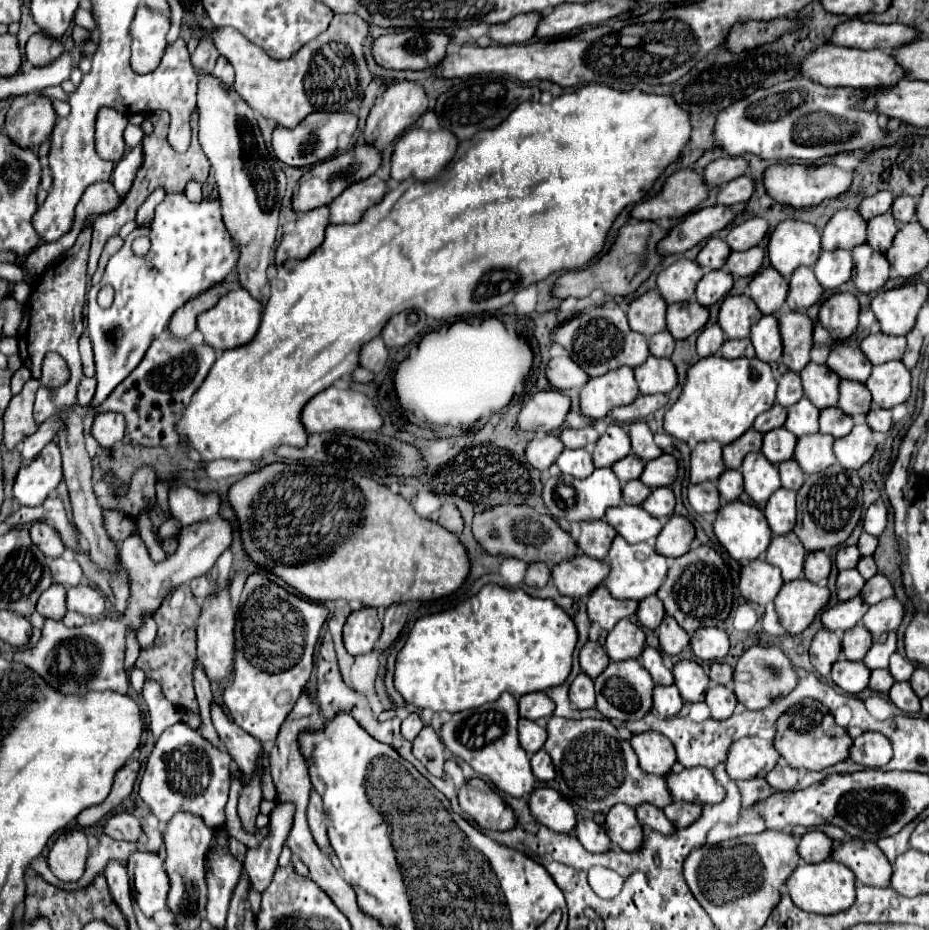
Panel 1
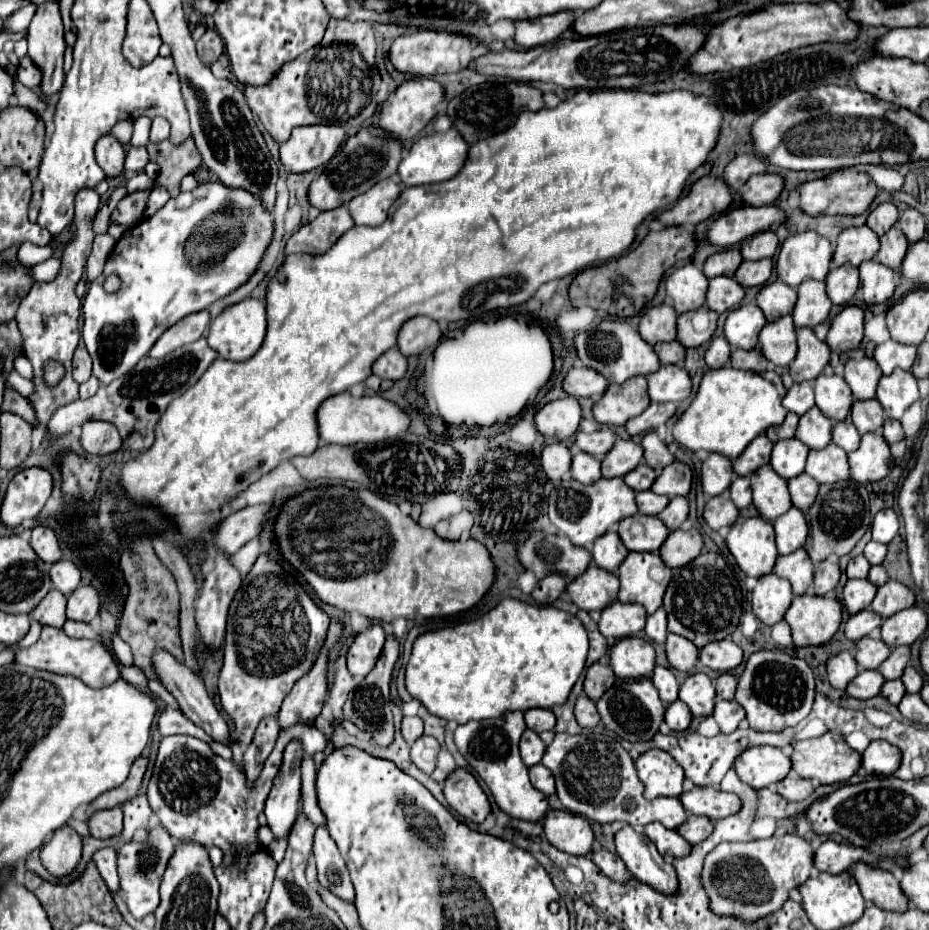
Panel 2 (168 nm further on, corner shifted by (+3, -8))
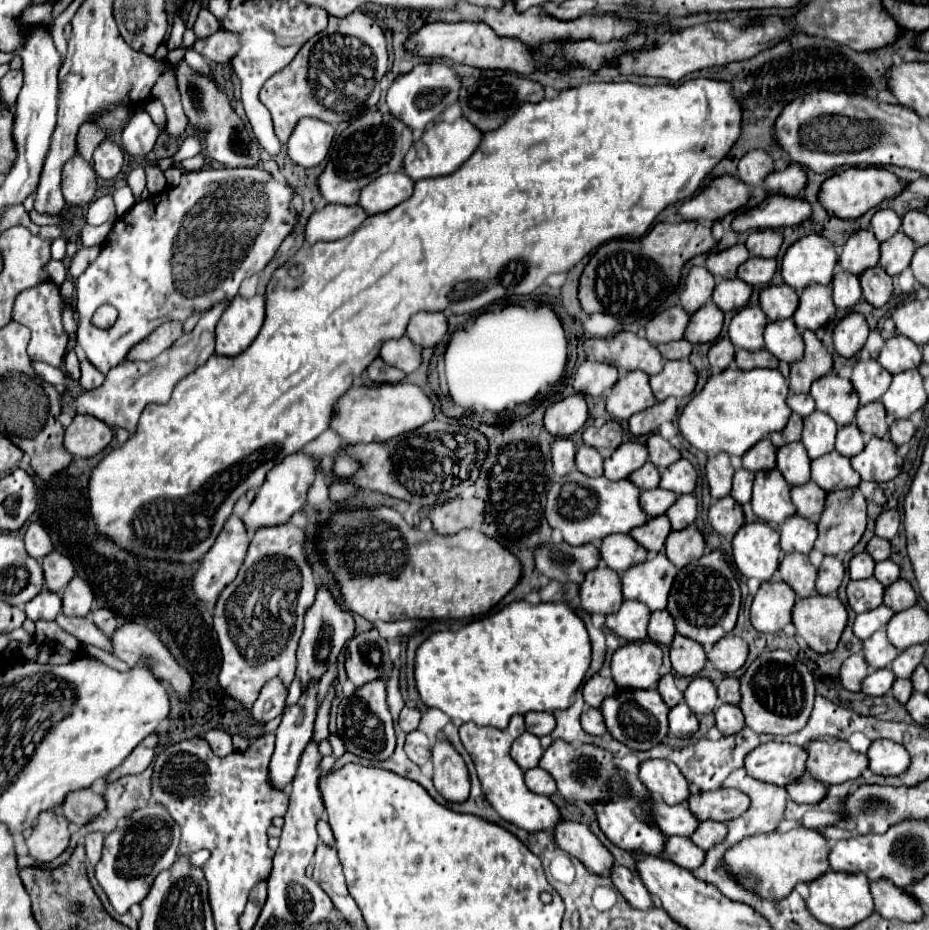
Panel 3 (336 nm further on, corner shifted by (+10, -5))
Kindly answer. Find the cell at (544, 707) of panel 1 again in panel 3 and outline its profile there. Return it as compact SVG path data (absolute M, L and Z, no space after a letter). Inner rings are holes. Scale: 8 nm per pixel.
M529 712L529 716L525 716L525 728L531 734L541 738L541 736L547 736L553 732L555 718L553 718L553 714L545 714L545 712L535 712L535 714Z

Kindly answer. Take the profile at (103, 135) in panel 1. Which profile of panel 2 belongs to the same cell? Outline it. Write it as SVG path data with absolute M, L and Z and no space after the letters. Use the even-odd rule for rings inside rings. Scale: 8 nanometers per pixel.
M108 133L108 135L102 135L96 143L96 163L104 169L104 173L108 177L116 177L122 173L124 169L124 147L120 145L120 141Z

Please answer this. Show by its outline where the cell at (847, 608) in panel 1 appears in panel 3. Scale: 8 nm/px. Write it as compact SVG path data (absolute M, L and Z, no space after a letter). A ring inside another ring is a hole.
M881 606L875 610L869 610L865 614L857 614L855 624L853 624L853 632L859 640L867 640L873 632L881 630L883 626L887 626L889 618L893 618L893 610L889 606Z

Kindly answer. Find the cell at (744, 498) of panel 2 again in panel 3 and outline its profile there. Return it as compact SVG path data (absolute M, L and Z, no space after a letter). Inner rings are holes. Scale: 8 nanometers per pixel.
M739 468L739 470L735 472L731 496L733 496L739 504L747 504L747 502L751 500L753 480L755 480L755 474L753 474L753 472L749 472L749 470L745 470L745 468Z

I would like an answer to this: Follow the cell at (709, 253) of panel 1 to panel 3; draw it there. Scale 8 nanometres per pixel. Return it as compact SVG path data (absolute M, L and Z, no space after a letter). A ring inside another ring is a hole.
M735 244L729 250L723 252L715 252L709 254L707 258L707 268L709 272L713 272L713 276L717 278L737 278L737 268L749 260L749 250L745 248L745 244Z

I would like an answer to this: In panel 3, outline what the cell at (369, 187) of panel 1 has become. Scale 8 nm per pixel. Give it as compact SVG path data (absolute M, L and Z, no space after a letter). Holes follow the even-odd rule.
M395 172L395 174L385 174L373 180L365 192L361 192L359 204L369 212L387 212L407 200L413 194L415 180L411 180L405 172Z

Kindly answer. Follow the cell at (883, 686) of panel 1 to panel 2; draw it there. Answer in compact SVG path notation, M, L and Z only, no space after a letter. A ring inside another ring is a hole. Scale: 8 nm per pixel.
M900 679L886 681L886 683L882 685L882 691L880 691L880 695L882 695L884 699L888 699L892 705L898 705L904 693L906 693L906 691L904 691L904 685L900 683Z

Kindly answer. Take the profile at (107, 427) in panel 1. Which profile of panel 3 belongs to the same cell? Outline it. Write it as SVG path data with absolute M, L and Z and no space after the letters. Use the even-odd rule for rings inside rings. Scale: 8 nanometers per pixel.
M77 414L65 430L65 450L73 456L91 458L107 448L113 438L113 430L91 414Z

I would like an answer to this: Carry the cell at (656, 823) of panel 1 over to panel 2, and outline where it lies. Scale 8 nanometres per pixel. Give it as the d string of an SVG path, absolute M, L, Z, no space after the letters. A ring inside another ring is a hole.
M650 823L644 827L646 837L658 847L658 853L666 859L672 857L680 857L680 855L688 855L688 847L690 843L686 843L676 831L662 827L660 823Z

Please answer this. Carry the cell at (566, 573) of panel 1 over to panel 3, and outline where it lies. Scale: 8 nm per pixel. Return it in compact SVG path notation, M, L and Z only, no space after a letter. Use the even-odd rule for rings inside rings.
M599 566L593 572L585 576L585 582L581 584L581 606L589 614L613 614L623 604L623 592L621 592L621 578L617 572L613 572L607 566Z

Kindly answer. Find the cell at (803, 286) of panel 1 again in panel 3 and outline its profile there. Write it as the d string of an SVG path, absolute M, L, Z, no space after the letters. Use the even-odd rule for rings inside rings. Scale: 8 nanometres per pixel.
M811 284L811 288L805 288L799 300L799 308L793 314L793 320L797 328L803 330L817 330L829 324L837 314L837 308L833 306L833 292L829 286Z

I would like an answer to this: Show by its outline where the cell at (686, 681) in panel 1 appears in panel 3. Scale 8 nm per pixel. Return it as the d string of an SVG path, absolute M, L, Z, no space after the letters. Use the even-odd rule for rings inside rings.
M697 676L691 680L689 688L685 690L685 702L689 708L701 716L701 714L711 714L717 708L717 688L709 678Z

